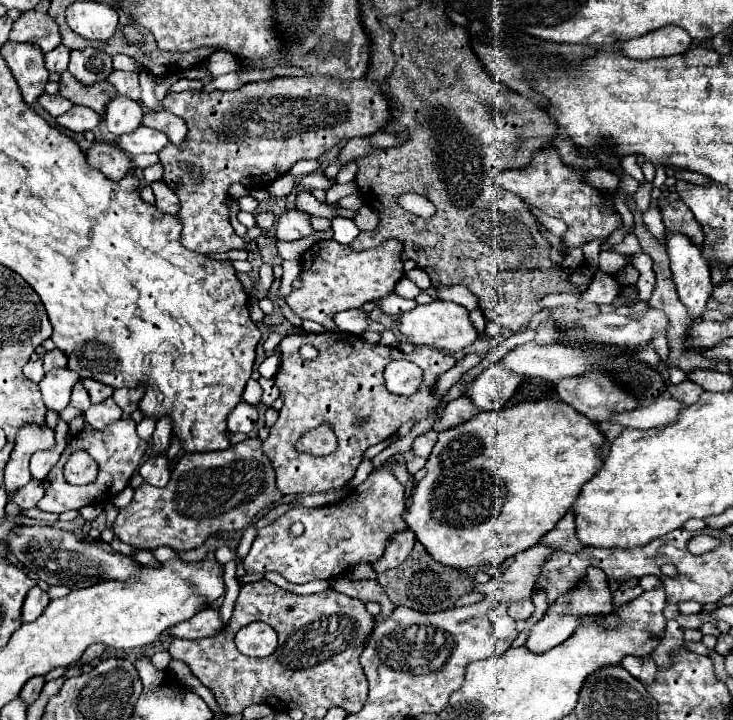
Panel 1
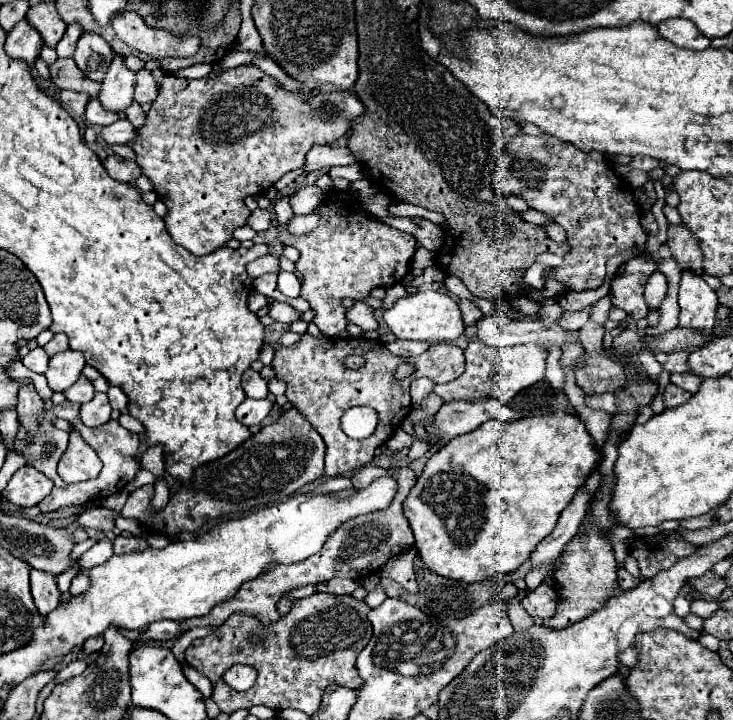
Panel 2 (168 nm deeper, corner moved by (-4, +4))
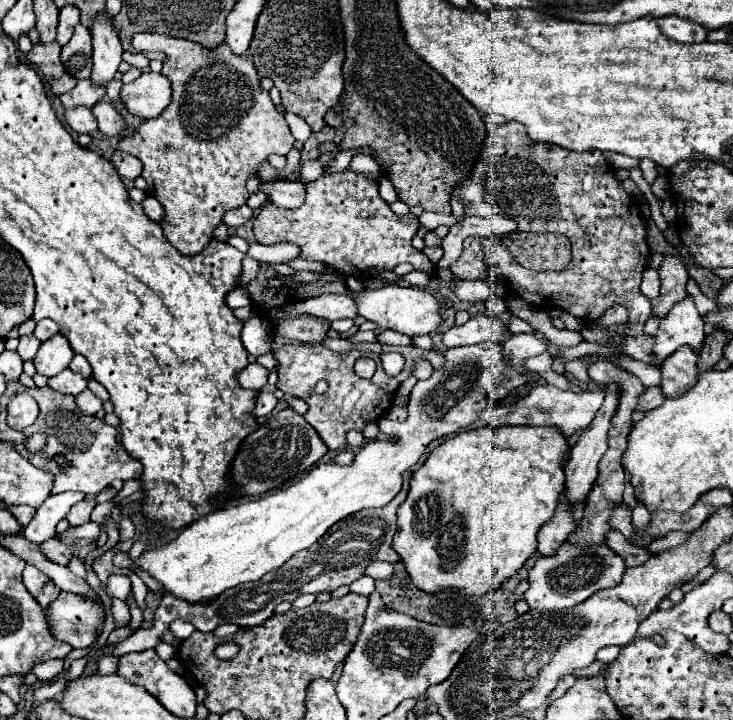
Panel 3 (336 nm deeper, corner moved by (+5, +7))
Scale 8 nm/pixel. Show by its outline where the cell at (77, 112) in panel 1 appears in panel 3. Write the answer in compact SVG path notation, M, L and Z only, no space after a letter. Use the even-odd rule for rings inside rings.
M101 101L93 107L93 113L95 113L95 119L99 123L99 131L105 135L105 137L121 137L123 131L127 129L127 123L125 119L121 117L119 111L115 111L115 107L109 103L109 101Z

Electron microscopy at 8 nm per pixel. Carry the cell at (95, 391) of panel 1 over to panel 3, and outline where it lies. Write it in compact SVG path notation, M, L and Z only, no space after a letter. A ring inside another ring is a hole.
M75 355L71 359L71 363L69 363L69 369L75 371L75 373L83 373L85 379L91 377L91 367L89 367L89 363L87 363L87 359L83 355Z

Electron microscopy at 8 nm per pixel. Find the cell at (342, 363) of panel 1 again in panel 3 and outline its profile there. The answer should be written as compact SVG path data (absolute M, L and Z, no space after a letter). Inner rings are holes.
M285 345L283 349L275 351L275 357L279 359L279 381L277 381L277 389L281 389L287 395L299 395L305 397L305 401L309 403L309 411L305 413L307 423L311 423L317 433L321 435L321 439L327 443L327 447L331 451L339 451L345 449L347 441L345 441L345 433L349 429L363 429L365 423L369 421L377 421L379 417L385 417L389 407L393 405L391 401L395 399L397 387L403 379L407 379L411 375L411 369L415 365L417 357L425 357L433 367L441 367L443 365L443 355L437 351L423 351L419 347L393 347L393 345L385 345L383 351L397 351L405 357L405 367L399 375L389 377L383 367L381 367L381 357L371 353L369 357L377 363L377 371L371 377L371 381L365 381L361 377L357 377L357 373L353 371L353 363L363 355L361 351L351 351L351 353L335 353L323 345ZM325 379L329 383L329 389L323 395L311 395L313 387L317 381Z

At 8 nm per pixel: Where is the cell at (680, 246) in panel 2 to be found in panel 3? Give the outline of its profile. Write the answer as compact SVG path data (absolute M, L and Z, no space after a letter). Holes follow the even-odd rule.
M665 255L665 263L659 269L659 277L661 277L661 295L657 299L653 299L653 315L663 319L671 307L679 301L683 301L683 297L687 297L685 291L685 283L689 279L685 265L681 263L681 259Z

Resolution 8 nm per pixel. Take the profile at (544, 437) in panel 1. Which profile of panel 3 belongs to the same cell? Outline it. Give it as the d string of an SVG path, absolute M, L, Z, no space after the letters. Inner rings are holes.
M485 427L485 429L459 433L447 441L443 441L441 445L437 445L431 451L431 455L427 457L427 461L419 467L419 471L413 473L409 495L397 511L397 533L393 539L393 549L399 553L411 583L429 595L437 595L437 593L441 593L441 589L459 589L465 595L483 597L483 595L499 589L501 583L505 579L509 579L511 575L515 575L523 567L523 563L535 553L537 531L555 513L557 499L559 499L559 493L563 491L563 483L565 483L565 473L563 473L563 459L565 459L563 453L565 451L567 451L567 439L563 439L563 435L559 435L559 431L551 431L551 427L499 427L499 429Z

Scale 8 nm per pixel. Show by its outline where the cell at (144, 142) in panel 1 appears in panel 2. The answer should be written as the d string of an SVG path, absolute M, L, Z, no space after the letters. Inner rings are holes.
M120 118L118 122L104 126L102 136L108 144L130 144L138 138L138 128L128 118Z

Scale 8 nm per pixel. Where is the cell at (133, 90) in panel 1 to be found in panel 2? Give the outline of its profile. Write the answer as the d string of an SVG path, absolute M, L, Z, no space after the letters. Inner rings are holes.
M142 68L136 72L136 84L134 84L134 100L138 104L146 104L146 102L154 102L158 94L158 84L152 78L150 70Z

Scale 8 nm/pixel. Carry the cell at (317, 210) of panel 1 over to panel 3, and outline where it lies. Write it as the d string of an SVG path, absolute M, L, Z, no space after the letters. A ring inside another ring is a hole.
M273 179L269 183L261 183L259 191L267 195L267 199L277 207L299 207L305 201L305 185L301 181L289 179Z

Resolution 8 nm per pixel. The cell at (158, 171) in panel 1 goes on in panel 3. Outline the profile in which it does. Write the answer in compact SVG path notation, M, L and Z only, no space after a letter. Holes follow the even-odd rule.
M115 151L115 155L113 155L113 167L115 167L117 173L119 173L121 177L125 177L125 179L135 179L135 177L139 177L141 171L143 171L143 163L141 163L137 157L127 155L127 153L123 153L123 151Z

